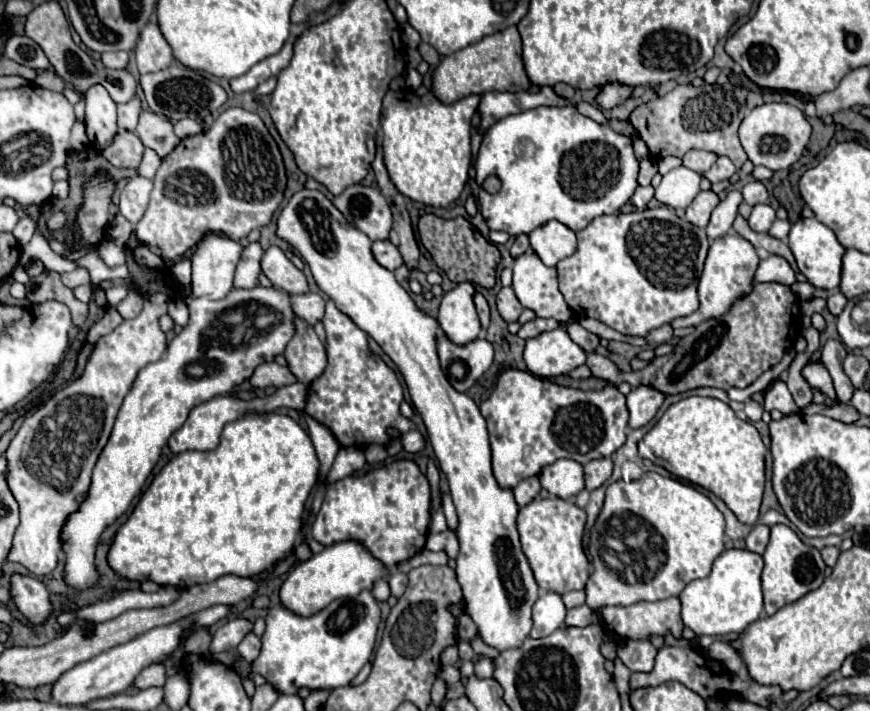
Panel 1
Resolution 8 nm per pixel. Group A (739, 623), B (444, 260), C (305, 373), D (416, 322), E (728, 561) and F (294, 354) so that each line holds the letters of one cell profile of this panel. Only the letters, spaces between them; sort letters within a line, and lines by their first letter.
A E
B
C F
D

